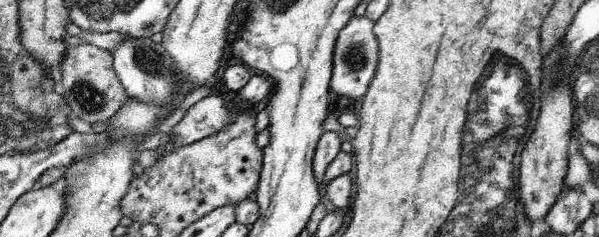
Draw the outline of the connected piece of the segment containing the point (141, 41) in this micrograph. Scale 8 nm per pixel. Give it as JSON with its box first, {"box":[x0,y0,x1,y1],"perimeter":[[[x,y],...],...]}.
{"box":[110,37,177,103],"perimeter":[[[130,37],[110,53],[113,55],[113,69],[125,88],[128,99],[137,99],[143,103],[163,103],[169,101],[171,94],[177,91],[173,81],[176,74],[173,71],[173,59],[160,43],[151,38]]]}

